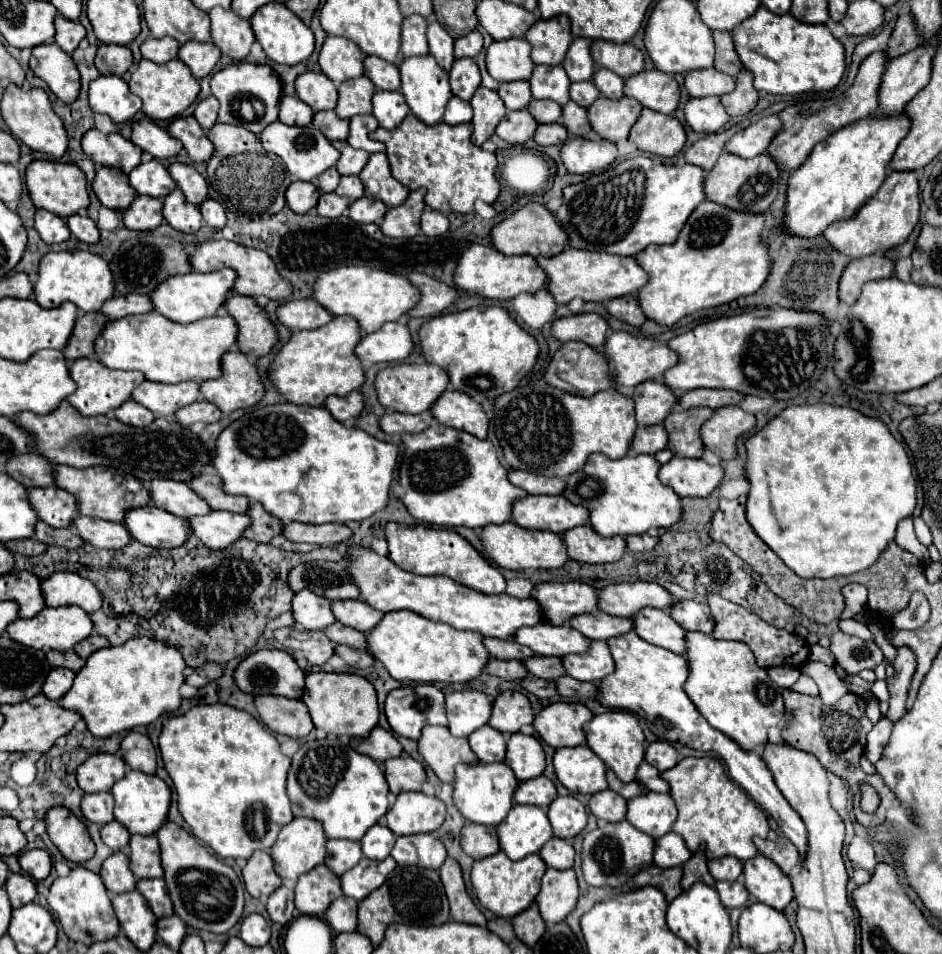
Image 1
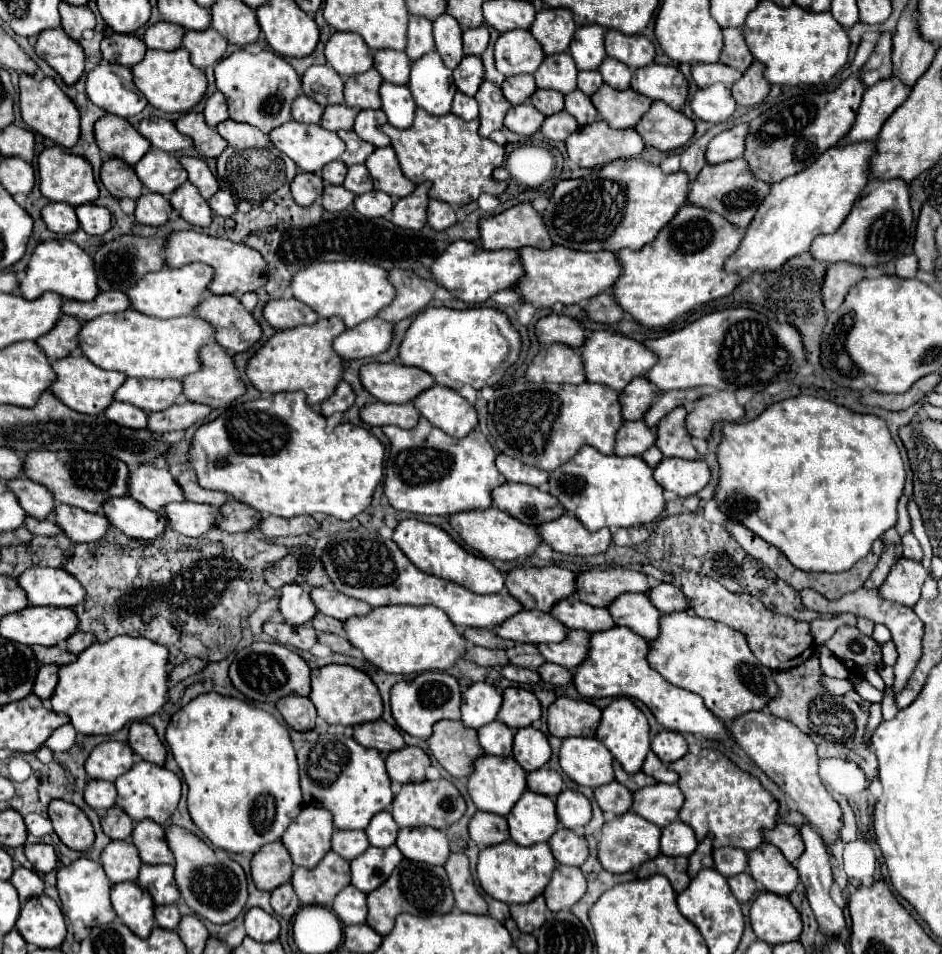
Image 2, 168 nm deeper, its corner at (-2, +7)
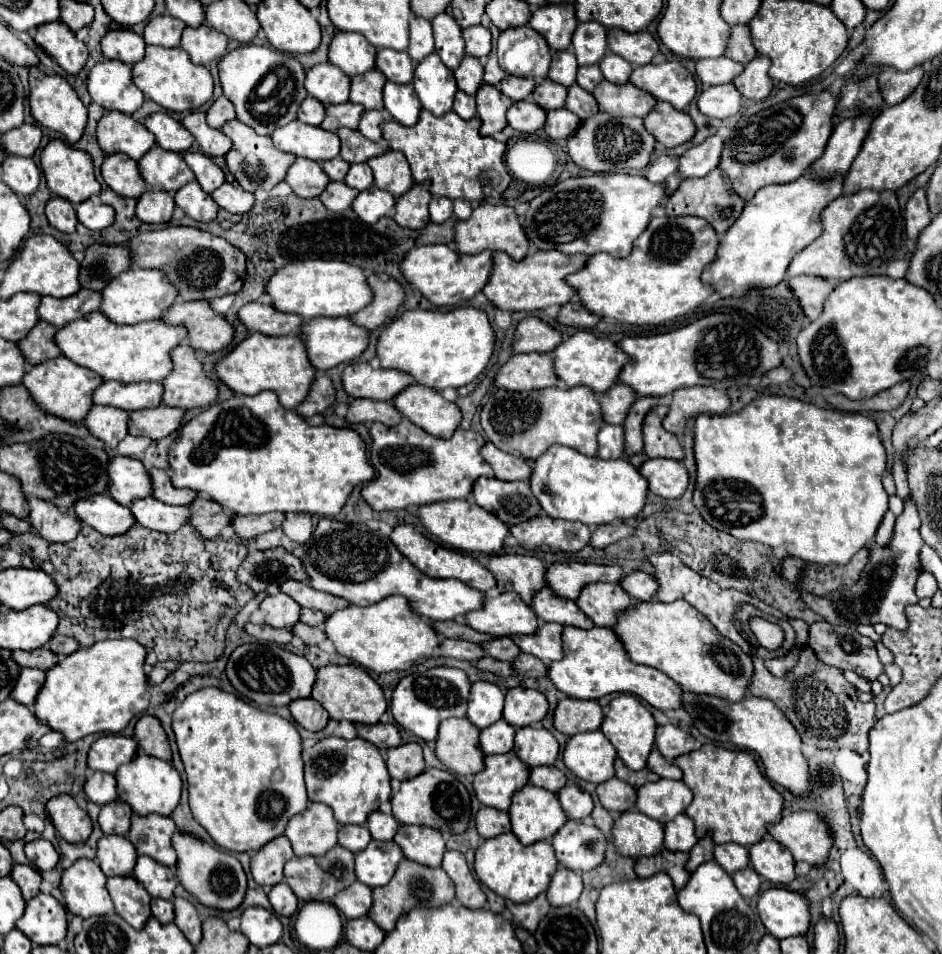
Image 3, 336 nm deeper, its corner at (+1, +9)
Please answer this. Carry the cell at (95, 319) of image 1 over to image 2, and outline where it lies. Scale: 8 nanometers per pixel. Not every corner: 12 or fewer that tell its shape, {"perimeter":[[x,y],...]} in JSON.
{"perimeter":[[61,316],[57,326],[37,340],[49,360],[79,348],[79,318]]}

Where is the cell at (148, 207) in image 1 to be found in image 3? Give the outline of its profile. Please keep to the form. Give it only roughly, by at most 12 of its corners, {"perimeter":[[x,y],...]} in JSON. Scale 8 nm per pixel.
{"perimeter":[[148,190],[136,202],[136,218],[148,224],[170,222],[172,194]]}

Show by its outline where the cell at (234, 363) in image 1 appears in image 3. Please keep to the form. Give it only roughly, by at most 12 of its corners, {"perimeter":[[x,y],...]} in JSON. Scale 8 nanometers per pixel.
{"perimeter":[[188,344],[172,348],[162,402],[182,410],[212,404],[216,384]]}

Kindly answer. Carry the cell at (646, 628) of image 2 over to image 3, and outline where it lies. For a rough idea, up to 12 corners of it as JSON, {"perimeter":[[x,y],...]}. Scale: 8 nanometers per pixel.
{"perimeter":[[592,582],[576,606],[596,624],[614,624],[630,606],[618,584]]}

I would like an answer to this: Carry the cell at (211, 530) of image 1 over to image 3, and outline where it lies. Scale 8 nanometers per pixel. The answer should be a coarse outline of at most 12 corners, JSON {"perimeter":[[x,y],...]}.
{"perimeter":[[142,498],[130,504],[136,524],[176,532],[186,506]]}

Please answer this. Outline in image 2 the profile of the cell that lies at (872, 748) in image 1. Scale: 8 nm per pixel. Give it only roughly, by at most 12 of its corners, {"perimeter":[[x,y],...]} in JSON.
{"perimeter":[[893,694],[883,698],[883,720],[893,720],[899,712]]}

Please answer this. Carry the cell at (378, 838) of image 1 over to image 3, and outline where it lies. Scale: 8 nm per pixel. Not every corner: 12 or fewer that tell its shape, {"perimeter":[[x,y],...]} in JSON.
{"perimeter":[[380,810],[368,816],[374,840],[392,840],[398,830],[396,818]]}

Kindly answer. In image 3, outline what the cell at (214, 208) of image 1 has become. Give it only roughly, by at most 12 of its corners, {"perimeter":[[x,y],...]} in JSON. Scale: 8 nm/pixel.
{"perimeter":[[224,182],[212,192],[220,208],[250,212],[254,194]]}

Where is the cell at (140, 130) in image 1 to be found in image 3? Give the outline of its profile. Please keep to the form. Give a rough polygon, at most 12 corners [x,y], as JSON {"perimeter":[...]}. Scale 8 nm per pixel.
{"perimeter":[[164,112],[150,114],[144,126],[164,150],[186,152],[194,136]]}

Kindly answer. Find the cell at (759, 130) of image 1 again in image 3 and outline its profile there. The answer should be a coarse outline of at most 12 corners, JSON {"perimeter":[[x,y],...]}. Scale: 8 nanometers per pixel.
{"perimeter":[[710,136],[680,156],[680,178],[706,176],[720,162],[722,138]]}

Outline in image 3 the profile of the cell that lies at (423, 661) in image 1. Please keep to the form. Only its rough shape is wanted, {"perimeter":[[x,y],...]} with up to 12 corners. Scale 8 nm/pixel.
{"perimeter":[[400,596],[336,610],[324,632],[374,672],[406,670],[440,644]]}

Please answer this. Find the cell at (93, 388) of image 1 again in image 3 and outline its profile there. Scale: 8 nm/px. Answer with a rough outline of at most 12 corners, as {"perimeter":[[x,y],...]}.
{"perimeter":[[64,356],[22,378],[52,416],[84,420],[100,380]]}

